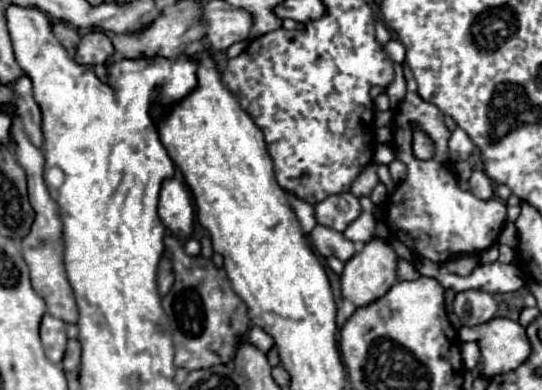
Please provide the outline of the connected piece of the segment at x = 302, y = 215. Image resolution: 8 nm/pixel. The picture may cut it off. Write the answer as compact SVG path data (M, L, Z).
M289 193L289 203L291 203L291 207L293 207L293 211L295 211L295 215L297 215L297 219L299 219L301 227L303 227L303 231L309 233L317 225L315 215L313 215L313 207L307 201L295 197L293 193Z

